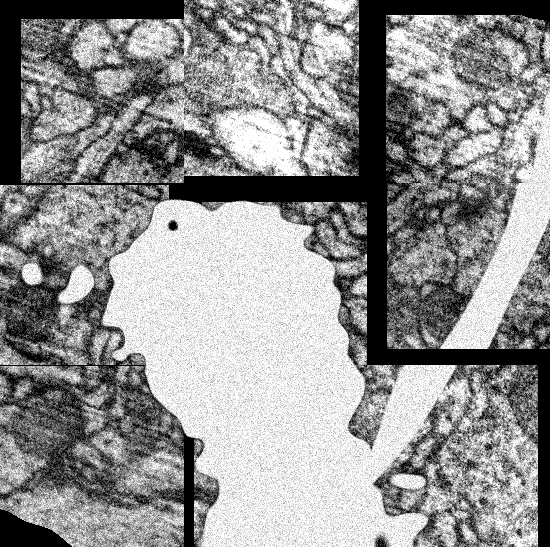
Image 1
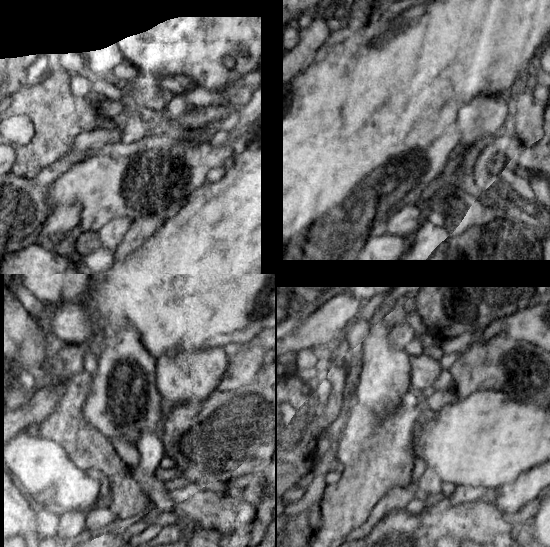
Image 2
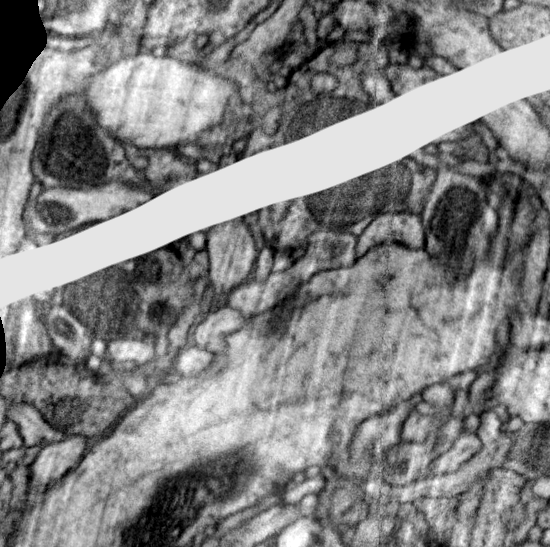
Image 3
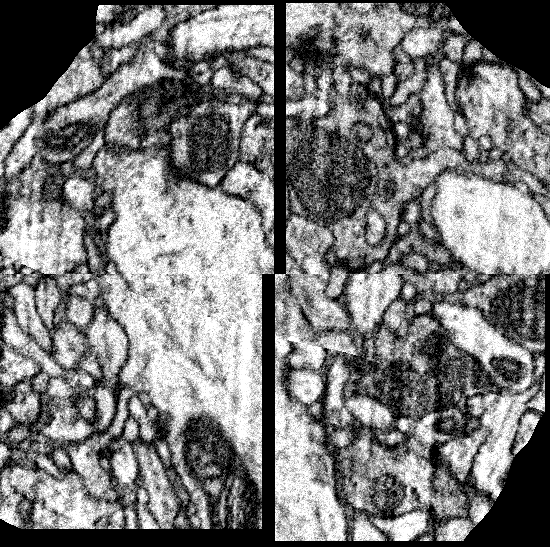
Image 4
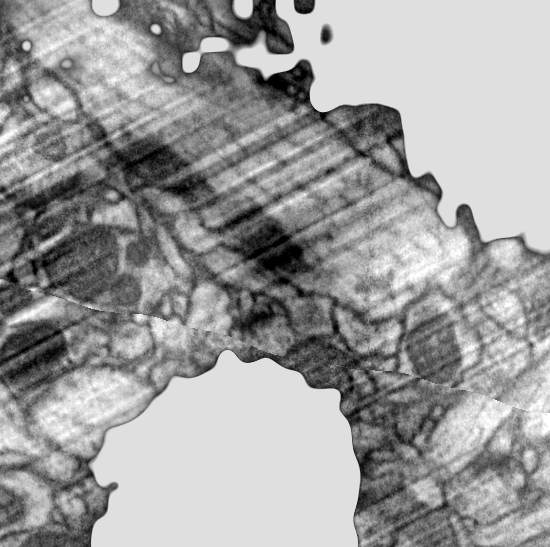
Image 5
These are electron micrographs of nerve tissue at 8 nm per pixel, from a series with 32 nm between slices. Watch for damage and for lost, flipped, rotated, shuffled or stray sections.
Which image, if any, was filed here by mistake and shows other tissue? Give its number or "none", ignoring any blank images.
1

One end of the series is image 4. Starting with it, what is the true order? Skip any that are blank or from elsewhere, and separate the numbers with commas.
4, 3, 5, 2

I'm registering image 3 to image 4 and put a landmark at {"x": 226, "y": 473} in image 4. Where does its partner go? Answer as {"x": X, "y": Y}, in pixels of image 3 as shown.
{"x": 199, "y": 479}

